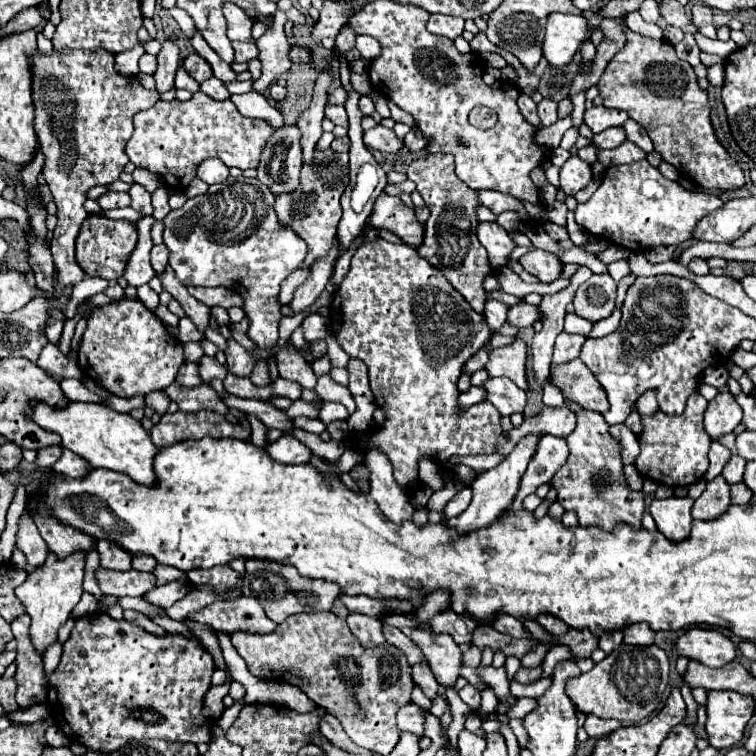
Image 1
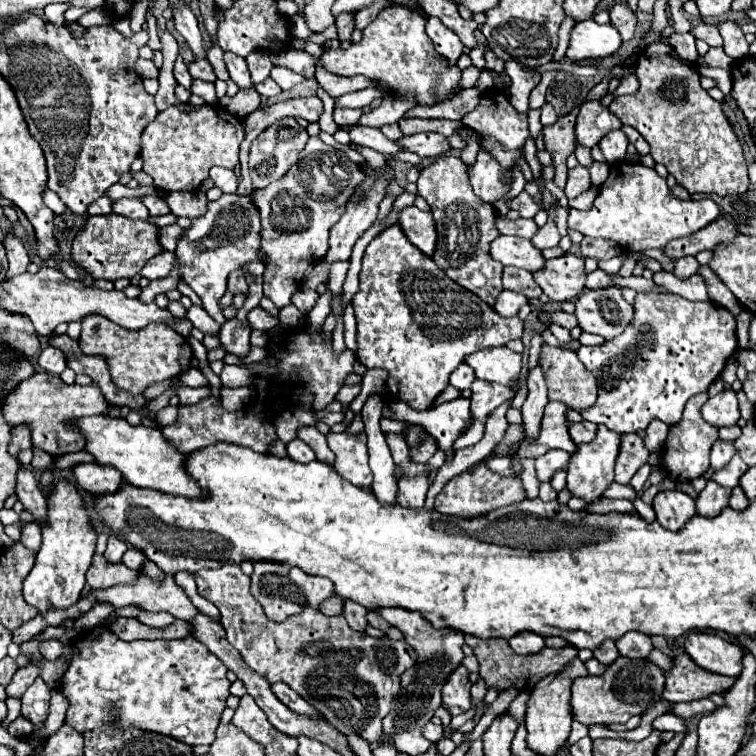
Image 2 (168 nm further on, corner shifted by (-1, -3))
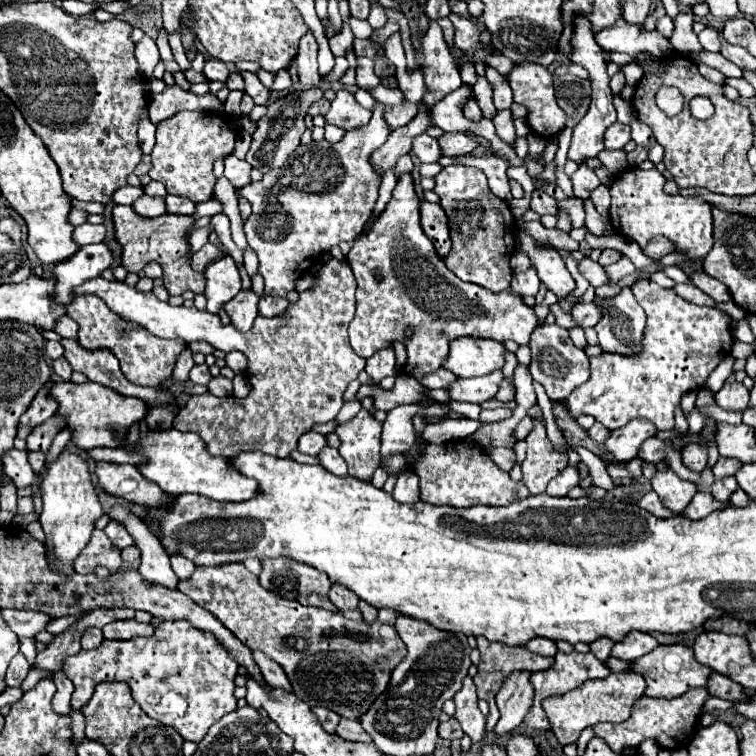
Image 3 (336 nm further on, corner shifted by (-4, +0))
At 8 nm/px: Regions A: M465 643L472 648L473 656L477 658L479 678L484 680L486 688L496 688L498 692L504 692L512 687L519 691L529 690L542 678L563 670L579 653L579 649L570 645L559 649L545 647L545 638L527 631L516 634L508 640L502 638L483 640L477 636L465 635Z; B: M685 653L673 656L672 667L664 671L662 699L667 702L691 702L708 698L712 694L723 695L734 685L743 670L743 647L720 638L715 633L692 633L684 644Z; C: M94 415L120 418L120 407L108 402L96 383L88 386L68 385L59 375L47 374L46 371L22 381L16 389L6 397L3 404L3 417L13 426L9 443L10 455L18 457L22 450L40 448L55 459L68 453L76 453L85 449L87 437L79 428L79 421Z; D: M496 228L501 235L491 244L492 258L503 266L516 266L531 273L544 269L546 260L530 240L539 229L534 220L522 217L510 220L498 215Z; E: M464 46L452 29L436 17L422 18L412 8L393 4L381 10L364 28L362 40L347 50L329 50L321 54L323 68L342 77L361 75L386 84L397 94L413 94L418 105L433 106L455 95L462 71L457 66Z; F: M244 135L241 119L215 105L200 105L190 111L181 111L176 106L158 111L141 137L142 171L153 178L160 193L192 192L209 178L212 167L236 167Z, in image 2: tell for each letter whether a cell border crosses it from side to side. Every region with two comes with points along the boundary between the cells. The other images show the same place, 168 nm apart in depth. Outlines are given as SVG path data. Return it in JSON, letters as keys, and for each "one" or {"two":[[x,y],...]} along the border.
{"A":{"two":[[507,640],[507,643],[520,654],[535,653],[545,647]]},"B":{"two":[[685,653],[701,668],[735,679]]},"C":{"two":[[13,427],[19,423],[25,423],[30,429],[31,444],[33,446]]},"D":{"two":[[501,235],[514,234],[529,239]]},"E":{"two":[[425,19],[424,30],[431,42],[432,48],[449,65],[456,65]]},"F":"one"}

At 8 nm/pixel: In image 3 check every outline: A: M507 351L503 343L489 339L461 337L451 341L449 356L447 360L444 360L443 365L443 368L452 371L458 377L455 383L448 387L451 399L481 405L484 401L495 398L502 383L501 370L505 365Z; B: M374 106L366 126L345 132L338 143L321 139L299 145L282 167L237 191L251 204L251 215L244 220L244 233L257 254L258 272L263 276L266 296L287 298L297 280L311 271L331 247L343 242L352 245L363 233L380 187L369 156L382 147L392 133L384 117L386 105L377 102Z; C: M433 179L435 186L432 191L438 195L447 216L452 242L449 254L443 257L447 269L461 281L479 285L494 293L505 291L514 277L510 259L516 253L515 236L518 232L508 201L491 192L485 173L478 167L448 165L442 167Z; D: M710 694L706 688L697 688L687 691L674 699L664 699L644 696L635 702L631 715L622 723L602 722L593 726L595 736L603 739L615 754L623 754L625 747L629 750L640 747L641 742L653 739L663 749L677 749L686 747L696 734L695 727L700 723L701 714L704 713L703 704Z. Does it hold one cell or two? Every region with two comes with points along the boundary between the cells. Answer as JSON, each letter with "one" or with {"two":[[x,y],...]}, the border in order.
{"A":{"two":[[500,370],[494,370],[489,374],[479,376],[458,378]]},"B":"one","C":"one","D":"one"}

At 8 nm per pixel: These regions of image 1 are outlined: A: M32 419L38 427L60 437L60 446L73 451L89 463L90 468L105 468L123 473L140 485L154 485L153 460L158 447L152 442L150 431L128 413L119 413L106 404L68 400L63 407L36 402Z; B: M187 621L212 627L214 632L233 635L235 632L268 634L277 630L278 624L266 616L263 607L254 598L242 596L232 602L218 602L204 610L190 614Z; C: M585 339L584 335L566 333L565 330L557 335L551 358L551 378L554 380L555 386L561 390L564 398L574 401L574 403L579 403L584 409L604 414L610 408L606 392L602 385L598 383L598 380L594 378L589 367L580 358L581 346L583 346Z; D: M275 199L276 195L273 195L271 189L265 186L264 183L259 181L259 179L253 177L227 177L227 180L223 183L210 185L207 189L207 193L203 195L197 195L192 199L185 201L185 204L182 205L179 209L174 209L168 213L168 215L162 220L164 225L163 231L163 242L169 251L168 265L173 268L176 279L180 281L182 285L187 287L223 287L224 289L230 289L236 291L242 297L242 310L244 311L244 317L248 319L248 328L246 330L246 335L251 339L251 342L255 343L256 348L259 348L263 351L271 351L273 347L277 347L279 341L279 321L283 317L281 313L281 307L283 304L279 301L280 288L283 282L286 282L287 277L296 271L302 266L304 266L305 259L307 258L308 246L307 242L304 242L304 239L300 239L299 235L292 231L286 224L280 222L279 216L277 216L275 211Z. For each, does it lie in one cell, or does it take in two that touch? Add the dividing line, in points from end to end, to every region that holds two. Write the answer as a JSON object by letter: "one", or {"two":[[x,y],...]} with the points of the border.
{"A":"one","B":"one","C":{"two":[[579,358],[576,357],[567,362],[552,364]]},"D":"one"}

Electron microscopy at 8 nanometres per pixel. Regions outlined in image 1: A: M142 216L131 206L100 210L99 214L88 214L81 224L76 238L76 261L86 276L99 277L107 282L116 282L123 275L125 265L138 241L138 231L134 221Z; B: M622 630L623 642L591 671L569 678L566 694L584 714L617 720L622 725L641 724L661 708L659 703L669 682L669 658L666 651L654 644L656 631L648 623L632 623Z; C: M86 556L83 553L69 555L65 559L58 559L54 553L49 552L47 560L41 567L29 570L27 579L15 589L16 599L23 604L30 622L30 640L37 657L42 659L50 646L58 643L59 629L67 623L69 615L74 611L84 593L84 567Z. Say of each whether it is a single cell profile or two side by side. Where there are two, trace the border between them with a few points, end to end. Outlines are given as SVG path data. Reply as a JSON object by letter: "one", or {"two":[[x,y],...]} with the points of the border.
{"A":{"two":[[98,214],[113,219],[126,219],[133,222]]},"B":{"two":[[623,642],[632,645],[653,644]]},"C":"one"}

